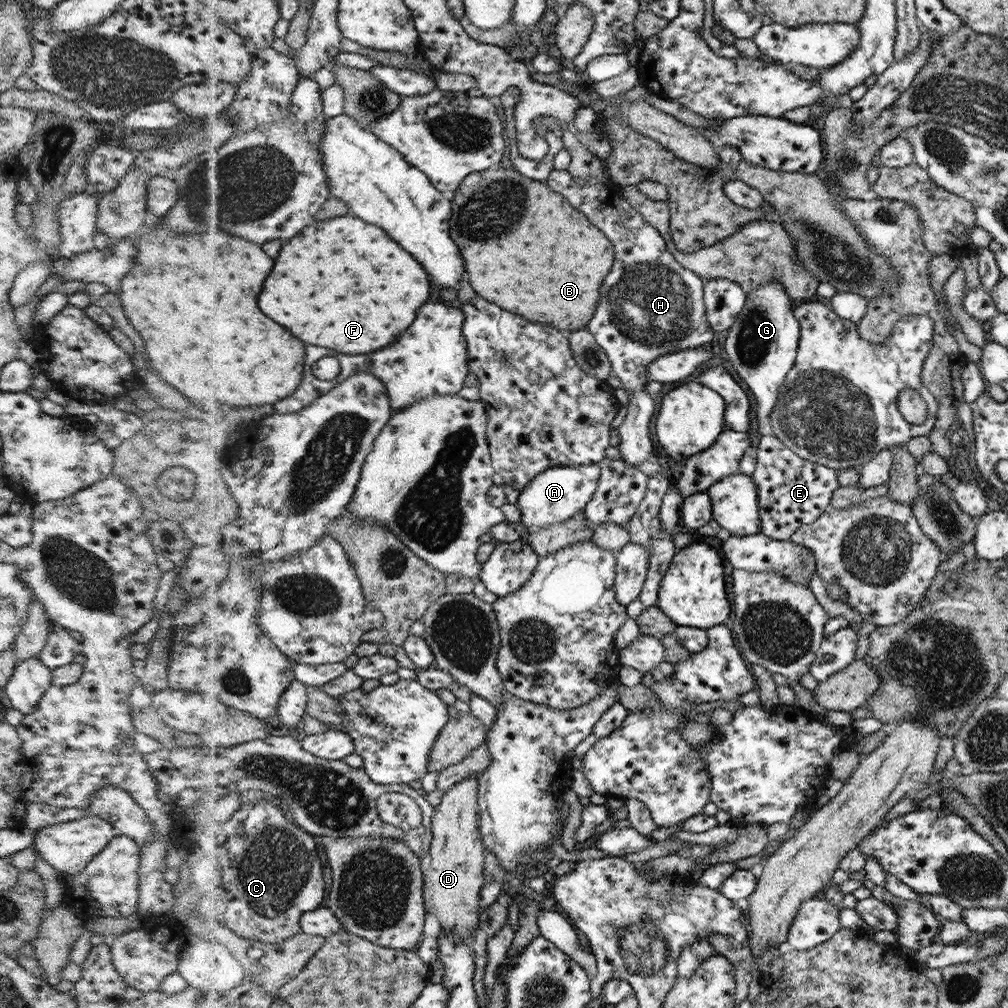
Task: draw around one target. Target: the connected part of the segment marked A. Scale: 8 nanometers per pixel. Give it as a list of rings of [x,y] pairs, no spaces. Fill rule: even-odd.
[[[584,464],[578,466],[557,466],[540,473],[520,490],[516,505],[522,511],[520,522],[515,525],[522,532],[528,527],[544,529],[548,525],[562,523],[570,517],[576,516],[580,509],[585,509],[588,502],[599,488],[600,466],[598,464]]]

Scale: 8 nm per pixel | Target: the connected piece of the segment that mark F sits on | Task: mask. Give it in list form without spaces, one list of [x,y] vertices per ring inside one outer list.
[[[346,214],[317,222],[284,246],[276,264],[276,274],[272,274],[262,294],[264,312],[292,330],[300,340],[342,354],[370,354],[396,342],[418,320],[420,308],[430,300],[432,288],[426,268],[386,230],[366,224],[362,218]]]

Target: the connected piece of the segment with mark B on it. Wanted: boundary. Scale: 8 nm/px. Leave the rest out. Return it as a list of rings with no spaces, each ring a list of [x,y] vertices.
[[[498,168],[496,171],[483,170],[482,173],[472,173],[464,178],[459,188],[455,190],[453,212],[452,234],[454,234],[456,242],[460,242],[460,250],[464,250],[464,260],[466,260],[466,270],[468,270],[466,278],[470,278],[470,284],[478,294],[484,294],[484,298],[492,298],[492,302],[500,302],[500,306],[504,306],[504,310],[516,310],[516,314],[524,314],[524,318],[532,318],[532,322],[542,322],[542,324],[556,326],[558,331],[578,331],[578,328],[588,324],[588,320],[592,318],[592,314],[596,310],[596,304],[600,300],[598,288],[602,286],[604,276],[612,268],[614,248],[612,248],[610,240],[594,224],[590,224],[588,218],[582,212],[578,212],[576,208],[572,208],[568,204],[568,198],[564,197],[562,193],[550,190],[550,186],[547,184],[528,178],[514,168]]]

